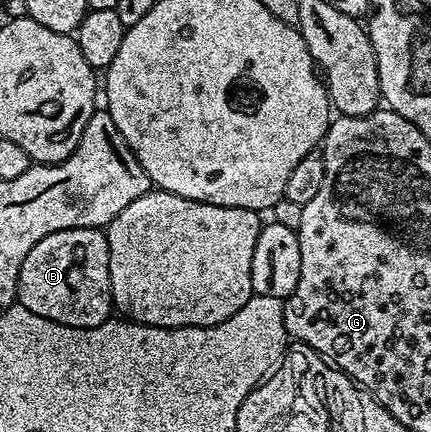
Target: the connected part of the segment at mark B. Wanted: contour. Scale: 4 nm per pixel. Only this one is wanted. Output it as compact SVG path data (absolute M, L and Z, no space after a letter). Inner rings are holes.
M101 228L65 229L40 239L20 267L16 301L44 319L77 329L111 320L110 248L105 232Z

